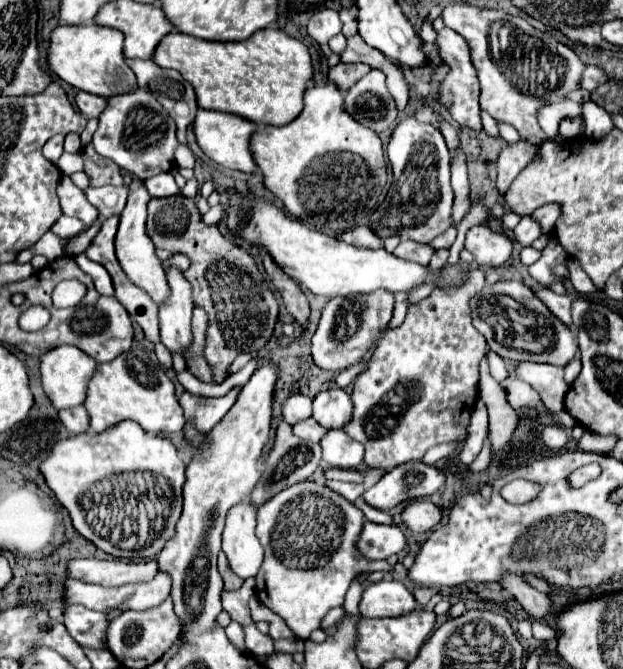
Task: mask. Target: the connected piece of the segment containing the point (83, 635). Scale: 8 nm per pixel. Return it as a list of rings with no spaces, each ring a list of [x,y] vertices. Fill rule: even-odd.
[[[67,604],[63,608],[63,624],[75,642],[87,648],[103,650],[103,640],[107,634],[107,616],[93,610],[79,610],[77,604]]]

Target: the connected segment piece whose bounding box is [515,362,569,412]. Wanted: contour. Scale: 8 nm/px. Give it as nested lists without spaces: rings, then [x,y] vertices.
[[[523,362],[517,366],[517,378],[529,382],[541,396],[543,404],[551,412],[561,412],[569,384],[563,378],[563,368],[553,364]]]

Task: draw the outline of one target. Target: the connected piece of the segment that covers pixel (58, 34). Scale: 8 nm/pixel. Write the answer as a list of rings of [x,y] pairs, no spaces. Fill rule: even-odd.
[[[81,24],[81,26],[59,26],[51,34],[49,48],[49,68],[67,84],[97,94],[103,98],[125,94],[137,88],[135,74],[125,64],[123,54],[123,32],[99,24]]]

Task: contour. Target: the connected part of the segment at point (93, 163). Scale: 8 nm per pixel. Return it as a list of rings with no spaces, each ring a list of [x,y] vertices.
[[[85,146],[81,150],[81,156],[83,156],[83,164],[85,164],[85,174],[89,176],[91,180],[91,186],[121,186],[123,184],[123,176],[121,176],[121,168],[109,160],[109,158],[103,158],[99,156],[93,146]]]

